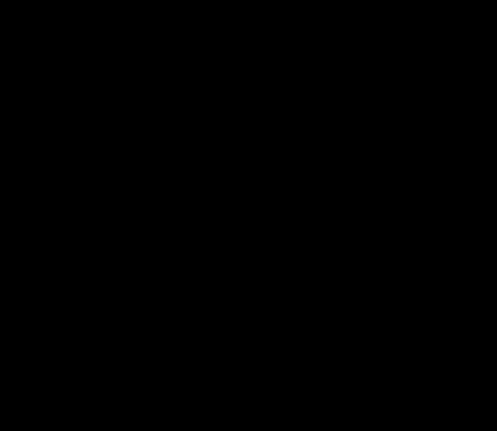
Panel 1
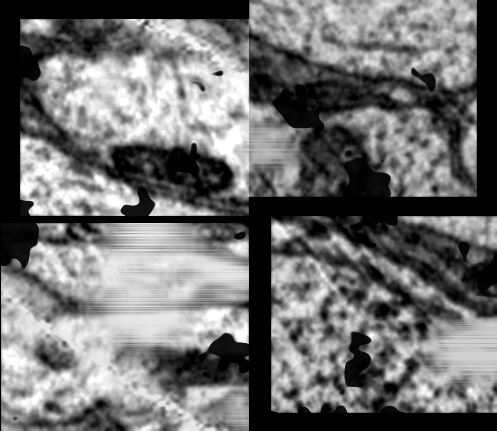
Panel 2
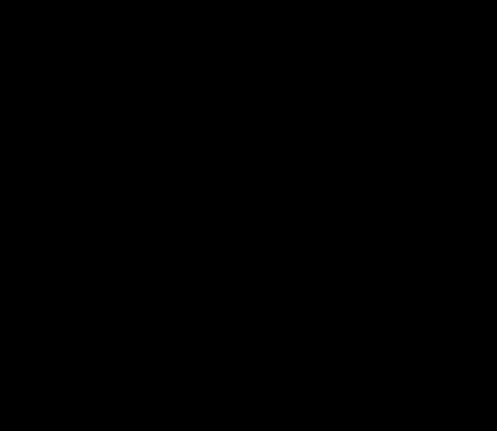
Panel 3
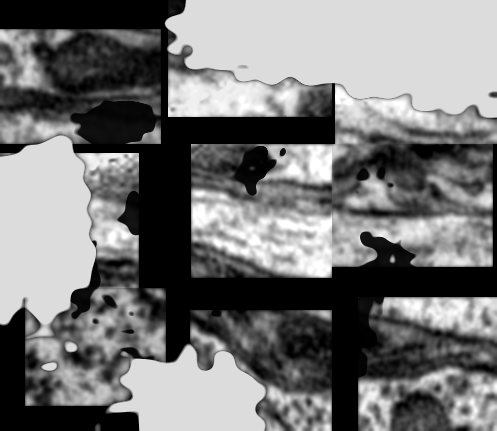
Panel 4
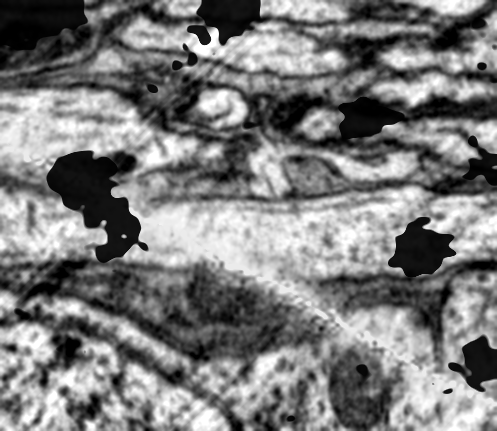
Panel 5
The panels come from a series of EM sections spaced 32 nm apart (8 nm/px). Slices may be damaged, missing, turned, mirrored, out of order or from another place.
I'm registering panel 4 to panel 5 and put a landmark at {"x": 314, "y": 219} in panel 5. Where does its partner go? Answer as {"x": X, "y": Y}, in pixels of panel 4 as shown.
{"x": 410, "y": 238}

